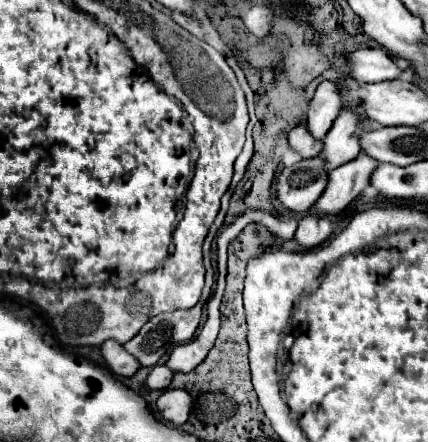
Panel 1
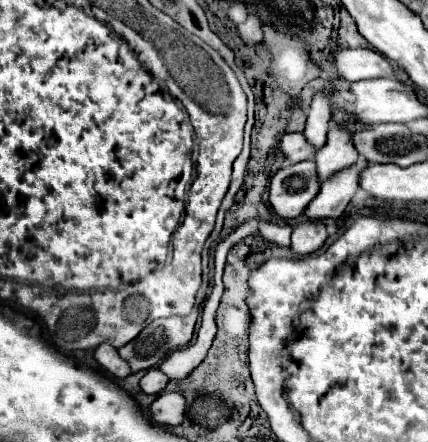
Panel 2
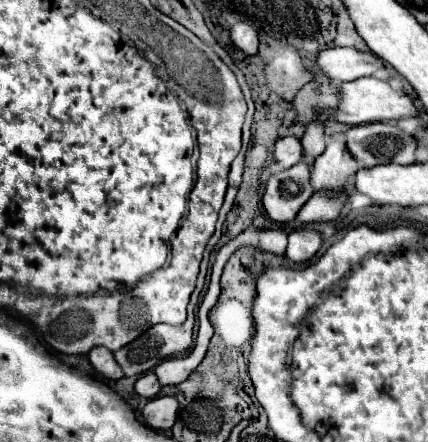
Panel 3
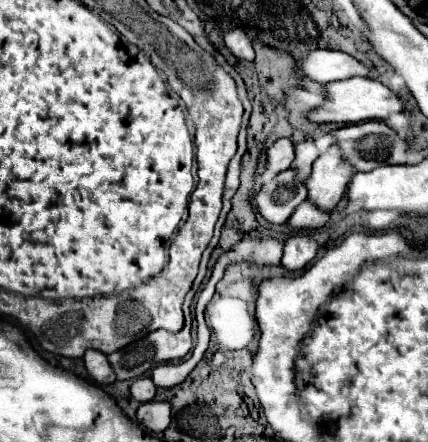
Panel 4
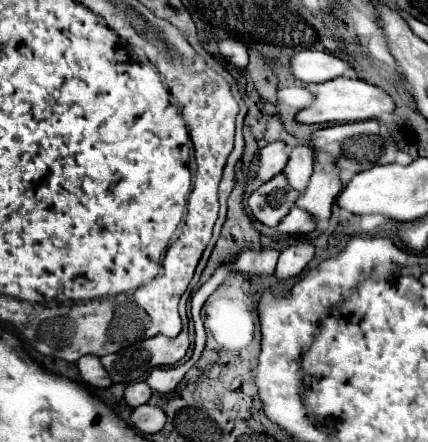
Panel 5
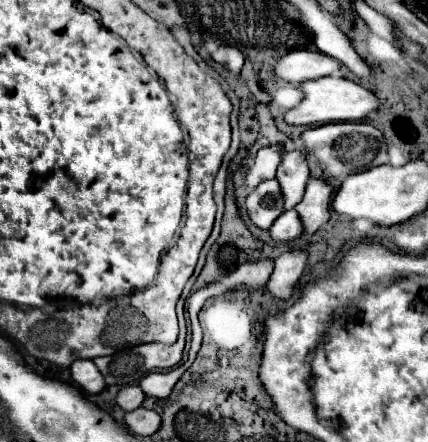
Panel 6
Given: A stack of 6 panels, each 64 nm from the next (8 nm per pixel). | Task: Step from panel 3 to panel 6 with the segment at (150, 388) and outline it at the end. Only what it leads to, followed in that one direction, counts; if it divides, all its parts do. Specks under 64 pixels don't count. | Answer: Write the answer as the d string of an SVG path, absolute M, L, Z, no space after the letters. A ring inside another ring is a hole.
M124 386L124 388L120 390L116 402L118 402L118 406L120 406L122 410L132 412L132 410L140 408L140 404L144 402L144 398L146 398L146 394L142 392L140 386Z

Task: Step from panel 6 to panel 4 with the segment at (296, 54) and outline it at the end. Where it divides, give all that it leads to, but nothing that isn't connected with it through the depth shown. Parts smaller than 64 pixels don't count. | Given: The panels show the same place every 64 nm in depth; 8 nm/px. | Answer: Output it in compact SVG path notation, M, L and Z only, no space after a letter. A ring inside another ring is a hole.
M312 50L300 62L300 70L310 80L328 84L354 76L368 76L370 68L342 50Z

